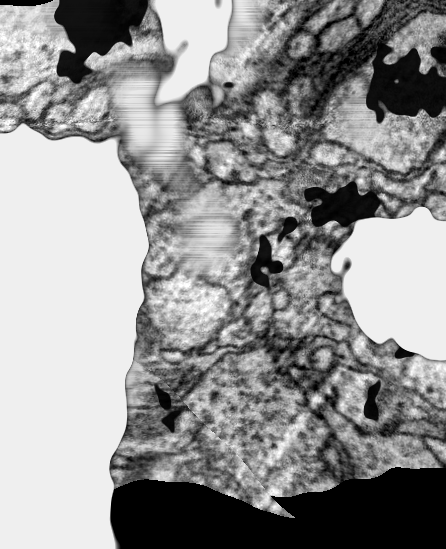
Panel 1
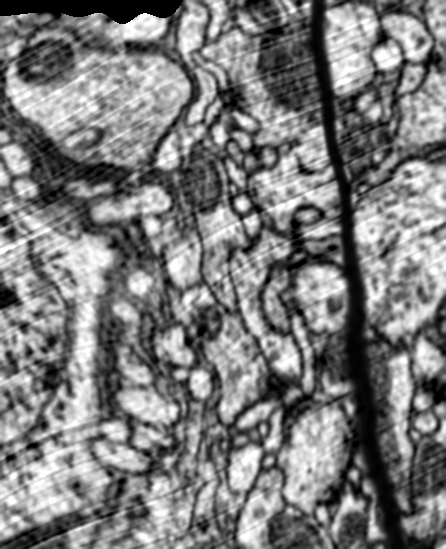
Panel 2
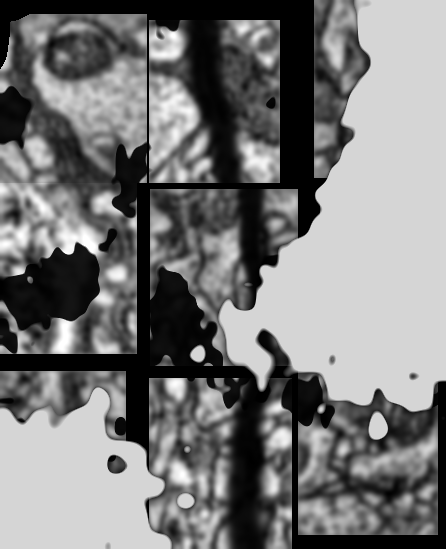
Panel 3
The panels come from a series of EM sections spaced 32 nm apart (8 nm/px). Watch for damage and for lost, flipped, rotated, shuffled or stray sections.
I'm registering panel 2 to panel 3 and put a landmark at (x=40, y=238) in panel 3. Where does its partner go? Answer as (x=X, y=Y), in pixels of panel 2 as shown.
(x=38, y=253)

